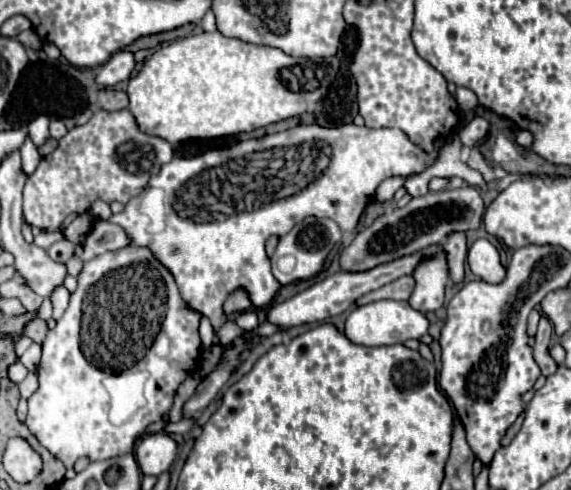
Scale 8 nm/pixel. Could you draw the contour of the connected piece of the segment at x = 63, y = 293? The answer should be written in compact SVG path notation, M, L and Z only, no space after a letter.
M59 286L55 288L55 292L51 292L51 302L53 302L53 318L59 320L67 308L67 302L69 302L69 290L65 286Z

